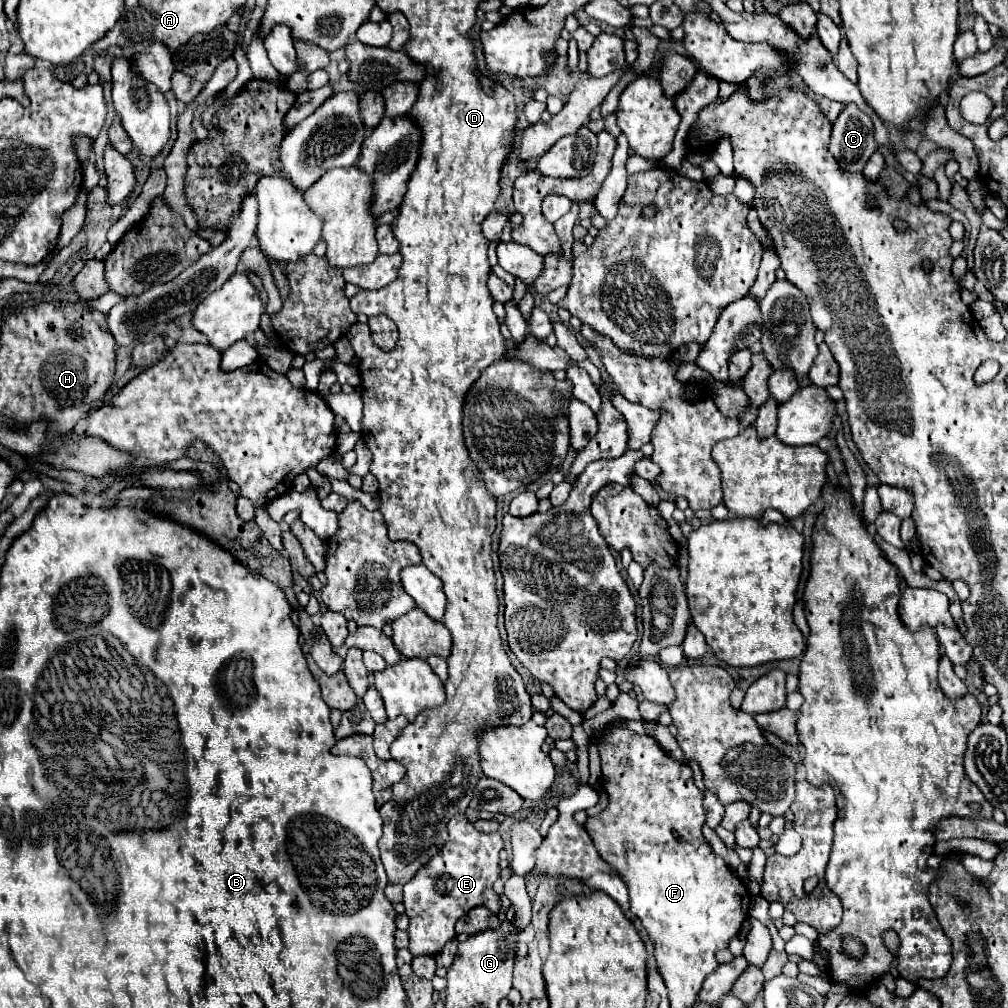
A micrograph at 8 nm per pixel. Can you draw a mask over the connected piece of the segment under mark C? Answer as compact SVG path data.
M846 105L834 121L830 137L830 153L848 173L862 173L870 155L878 149L874 141L874 125L856 105Z

